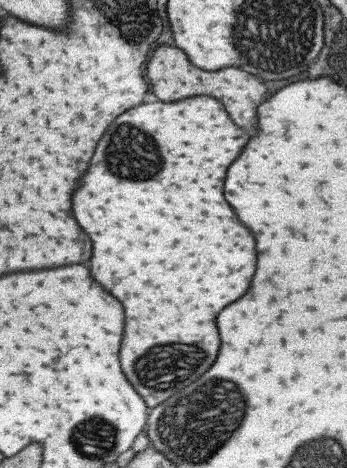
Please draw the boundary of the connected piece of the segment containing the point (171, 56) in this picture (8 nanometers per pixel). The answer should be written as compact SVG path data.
M162 44L151 54L149 62L145 64L145 75L151 80L153 94L163 102L177 102L191 96L211 96L223 102L229 116L237 120L241 128L255 130L257 128L257 108L263 104L271 94L263 82L255 76L235 67L222 67L221 70L209 72L191 64L187 54L175 46Z

